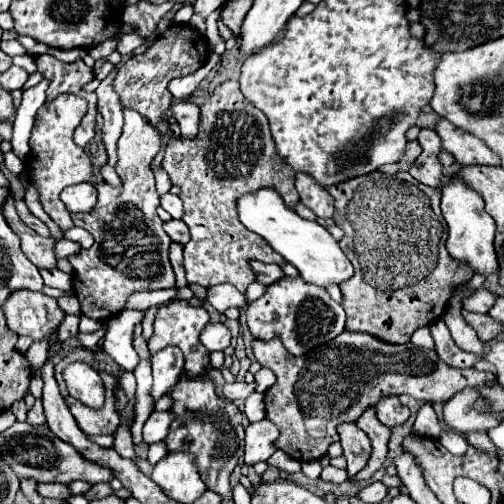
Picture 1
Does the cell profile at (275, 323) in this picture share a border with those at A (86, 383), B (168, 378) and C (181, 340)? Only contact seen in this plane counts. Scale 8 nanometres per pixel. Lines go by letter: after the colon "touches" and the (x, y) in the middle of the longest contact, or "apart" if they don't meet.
A: apart
B: apart
C: apart

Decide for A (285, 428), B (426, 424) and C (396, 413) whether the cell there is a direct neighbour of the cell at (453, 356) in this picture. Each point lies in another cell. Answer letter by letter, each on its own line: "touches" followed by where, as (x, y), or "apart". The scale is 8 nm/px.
A: touches (449, 363)
B: apart
C: apart

